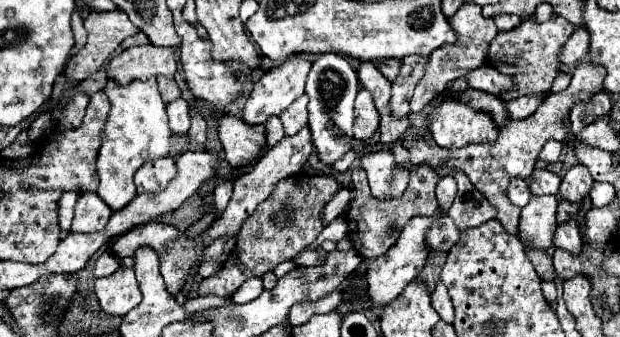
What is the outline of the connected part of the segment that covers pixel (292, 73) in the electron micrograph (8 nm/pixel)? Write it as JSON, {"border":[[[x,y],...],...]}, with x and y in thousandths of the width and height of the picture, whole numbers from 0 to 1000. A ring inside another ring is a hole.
{"border":[[[476,157],[460,187],[431,205],[424,217],[424,228],[408,252],[408,270],[392,323],[392,359],[405,365],[405,371],[424,365],[424,353],[431,353],[437,341],[450,341],[456,323],[463,323],[473,306],[473,294],[479,294],[492,276],[489,258],[492,258],[492,228],[495,228],[498,205],[502,205],[502,181],[498,181],[495,157]]]}

